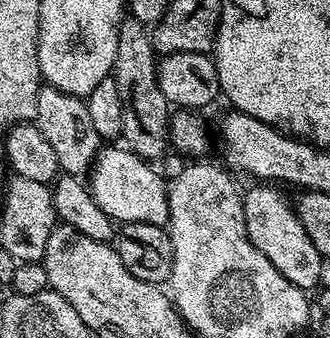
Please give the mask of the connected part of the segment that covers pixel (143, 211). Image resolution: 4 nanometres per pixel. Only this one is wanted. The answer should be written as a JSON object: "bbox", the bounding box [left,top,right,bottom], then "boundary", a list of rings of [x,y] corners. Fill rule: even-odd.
{"bbox":[87,144,169,227],"boundary":[[[109,144],[98,150],[97,158],[92,164],[91,173],[87,178],[87,185],[99,208],[107,212],[107,216],[112,218],[114,223],[124,224],[127,222],[142,222],[143,224],[155,224],[164,227],[169,220],[169,188],[166,179],[161,179],[161,174],[157,170],[152,170],[150,163],[146,159],[133,153],[132,150],[121,144]]]}

